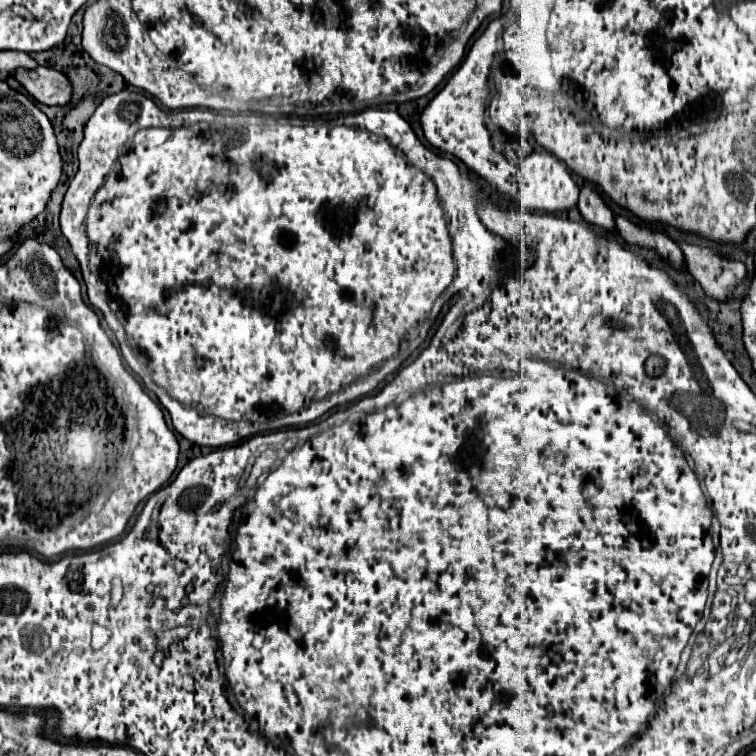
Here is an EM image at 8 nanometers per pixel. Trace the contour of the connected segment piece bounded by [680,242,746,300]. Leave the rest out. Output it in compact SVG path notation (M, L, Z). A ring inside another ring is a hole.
M680 244L688 272L700 282L704 294L714 300L728 300L734 292L734 282L746 278L746 266L738 260L728 260L708 248L698 248L692 244Z

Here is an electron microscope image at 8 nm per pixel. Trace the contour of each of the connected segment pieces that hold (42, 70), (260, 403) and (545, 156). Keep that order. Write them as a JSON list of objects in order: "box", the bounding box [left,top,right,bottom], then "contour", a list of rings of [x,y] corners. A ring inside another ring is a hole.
[{"box":[16,66,72,106],"contour":[[[38,66],[36,70],[16,70],[16,80],[34,96],[40,104],[46,106],[64,106],[72,100],[72,84],[70,80],[46,66]]]},{"box":[60,90,514,448],"contour":[[[122,90],[118,94],[106,96],[102,104],[96,108],[96,112],[92,114],[92,118],[88,120],[84,128],[84,140],[78,148],[80,170],[70,182],[70,188],[62,202],[62,212],[60,212],[62,234],[70,242],[72,252],[78,258],[84,282],[88,286],[90,304],[102,310],[118,342],[120,342],[120,332],[126,330],[128,344],[134,348],[134,352],[138,348],[138,358],[146,362],[152,374],[152,378],[142,380],[144,386],[152,390],[156,398],[160,400],[160,404],[170,412],[176,432],[180,432],[186,440],[198,446],[212,446],[212,448],[230,446],[230,444],[238,444],[244,438],[250,438],[250,434],[254,436],[256,432],[270,432],[270,430],[278,430],[278,428],[292,426],[292,424],[312,422],[320,418],[322,414],[326,414],[328,410],[342,406],[346,402],[354,402],[366,396],[368,392],[372,392],[388,374],[396,372],[400,364],[428,336],[428,330],[430,330],[428,312],[432,310],[432,304],[452,284],[454,274],[456,274],[456,264],[466,264],[464,260],[460,260],[460,256],[452,258],[452,244],[456,244],[456,248],[466,244],[472,256],[476,252],[476,262],[468,262],[472,264],[472,278],[474,278],[474,266],[478,264],[476,244],[480,244],[480,256],[484,256],[484,250],[488,248],[488,272],[492,266],[494,276],[504,274],[504,268],[510,266],[510,258],[514,258],[512,246],[500,236],[488,232],[486,226],[480,222],[480,216],[476,212],[478,190],[474,190],[472,184],[464,182],[464,178],[458,172],[458,166],[450,158],[442,158],[434,154],[432,150],[428,150],[426,146],[422,146],[422,142],[412,132],[410,124],[398,112],[370,108],[358,114],[340,116],[338,120],[340,124],[336,124],[336,120],[322,120],[322,122],[314,120],[312,124],[304,124],[304,126],[296,126],[290,122],[294,122],[294,118],[280,120],[280,118],[258,116],[258,114],[238,114],[238,116],[222,116],[220,120],[216,120],[216,114],[210,114],[208,110],[168,112],[168,110],[160,110],[154,104],[154,100],[150,100],[142,92],[136,94],[132,90]],[[426,162],[436,162],[436,188],[432,186],[432,178],[422,172],[422,168],[426,168]],[[460,182],[462,182],[462,190],[466,196],[458,200],[446,200],[446,202],[458,204],[458,212],[450,212],[450,216],[446,214],[446,220],[444,220],[444,210],[440,206],[438,194],[458,196]]]},{"box":[518,152,580,212],"contour":[[[532,152],[522,164],[518,164],[518,200],[528,210],[544,210],[544,212],[558,212],[570,210],[578,204],[580,188],[572,180],[568,166],[548,152]]]}]

